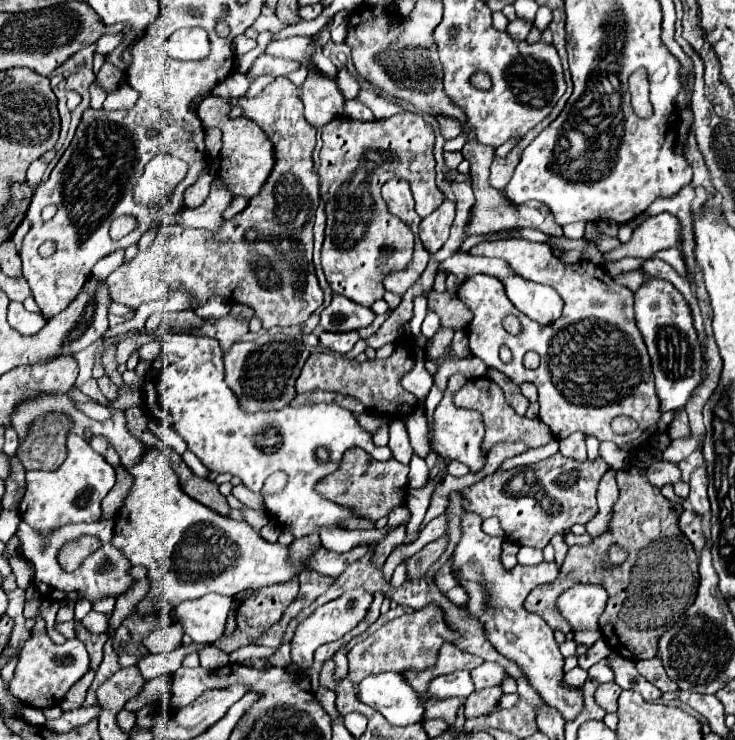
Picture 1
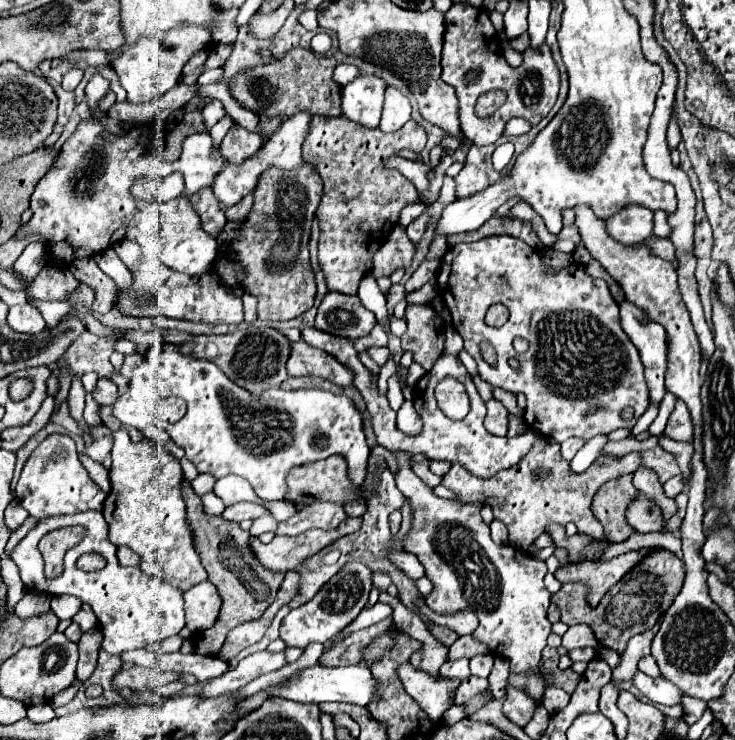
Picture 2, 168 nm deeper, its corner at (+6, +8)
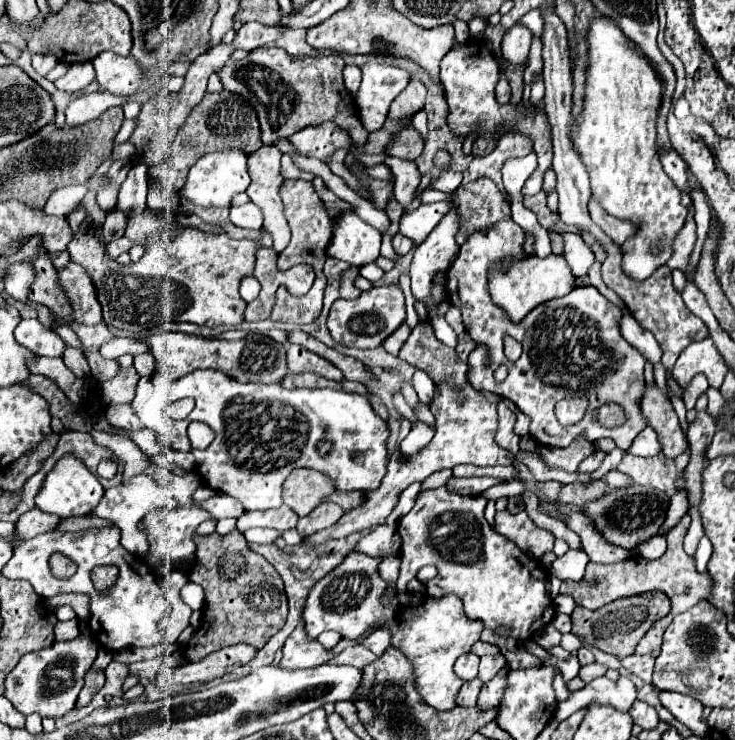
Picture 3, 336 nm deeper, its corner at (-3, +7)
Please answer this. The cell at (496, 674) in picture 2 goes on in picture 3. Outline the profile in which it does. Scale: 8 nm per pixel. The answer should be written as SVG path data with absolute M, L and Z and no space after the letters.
M503 667L495 679L487 681L481 687L481 693L477 697L477 709L483 711L483 709L493 709L499 705L503 691L505 691L505 683L507 683L507 671L509 671L509 667Z

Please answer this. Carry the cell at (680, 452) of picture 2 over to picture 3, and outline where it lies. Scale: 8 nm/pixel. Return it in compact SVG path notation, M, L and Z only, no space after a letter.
M645 385L641 413L647 421L647 427L655 429L665 457L677 457L687 451L687 439L679 427L679 419L671 407L671 401L657 385Z

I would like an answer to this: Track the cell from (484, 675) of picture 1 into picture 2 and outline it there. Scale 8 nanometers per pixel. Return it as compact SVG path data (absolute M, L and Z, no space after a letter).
M482 654L482 656L474 656L470 660L470 670L474 676L480 676L480 678L488 678L490 672L492 672L492 666L494 666L494 656L492 654Z

